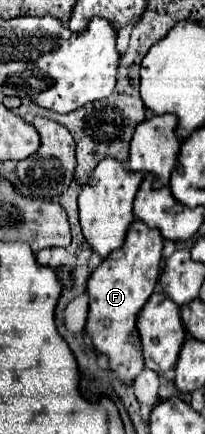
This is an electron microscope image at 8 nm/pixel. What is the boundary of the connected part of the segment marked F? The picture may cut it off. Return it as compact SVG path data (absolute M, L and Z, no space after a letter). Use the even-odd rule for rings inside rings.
M134 219L126 233L124 245L112 251L92 271L88 279L90 313L88 313L84 331L92 337L96 351L108 355L110 369L114 369L120 381L124 383L132 383L136 375L144 369L142 343L136 331L136 319L158 283L162 245L164 245L164 239L160 231L156 231L156 227L148 227L140 219Z

